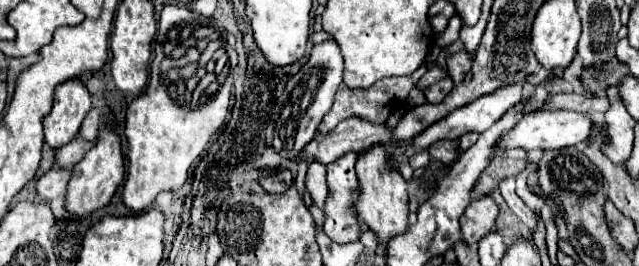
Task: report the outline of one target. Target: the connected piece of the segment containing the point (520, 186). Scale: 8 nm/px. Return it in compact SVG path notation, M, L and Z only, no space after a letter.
M529 164L527 168L516 177L516 193L532 211L539 211L545 203L540 197L532 194L527 186L528 175L536 169L536 164Z

